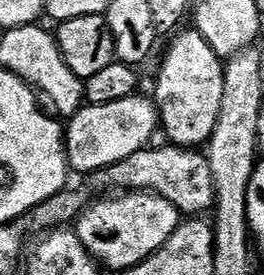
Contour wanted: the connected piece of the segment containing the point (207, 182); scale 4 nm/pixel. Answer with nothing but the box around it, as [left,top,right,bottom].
[24,142,214,230]

